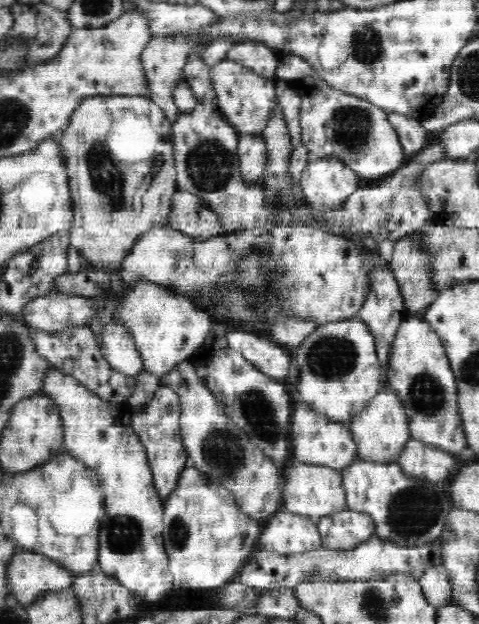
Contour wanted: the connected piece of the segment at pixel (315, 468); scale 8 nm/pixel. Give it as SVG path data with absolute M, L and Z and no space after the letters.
M295 463L292 467L283 468L281 473L285 476L282 509L286 512L320 519L346 508L346 494L340 470L325 465Z

